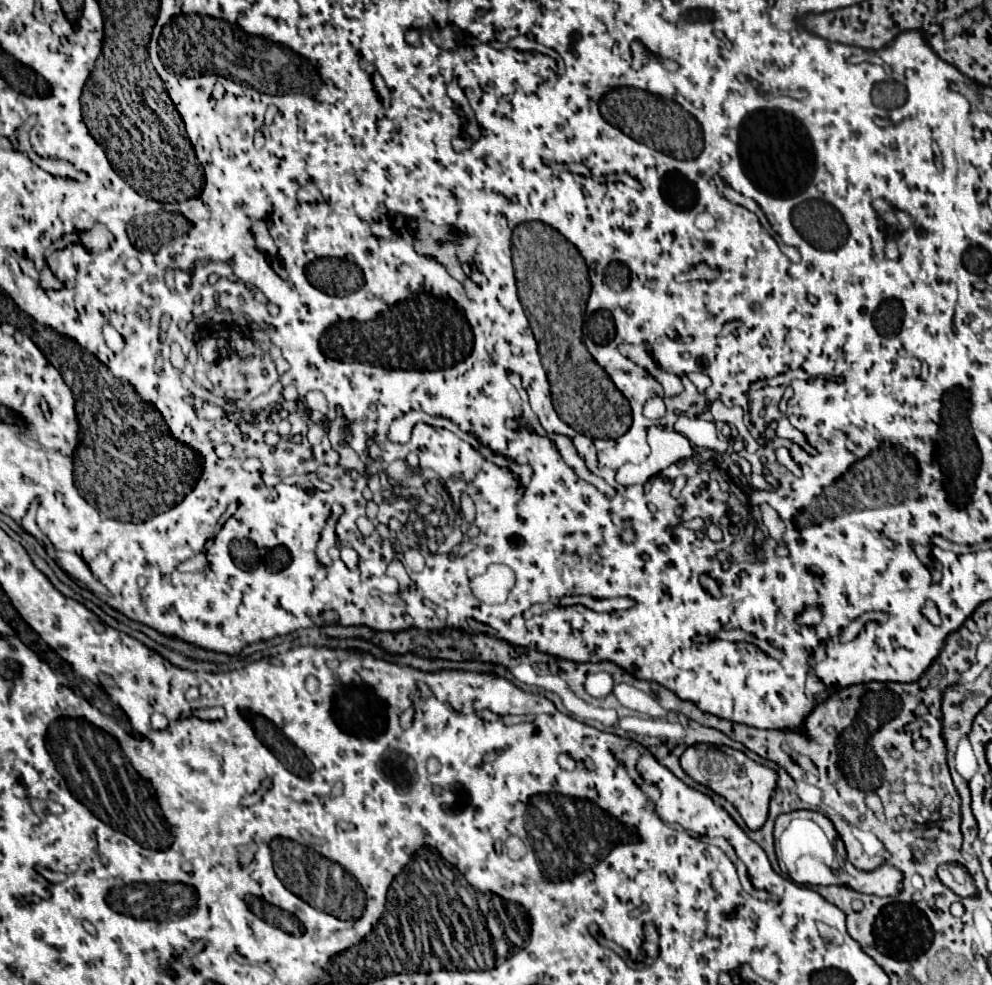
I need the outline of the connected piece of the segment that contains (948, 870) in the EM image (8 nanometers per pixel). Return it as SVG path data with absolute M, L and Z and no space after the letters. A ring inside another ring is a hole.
M956 863L938 865L936 875L942 881L942 885L946 885L950 891L954 891L960 897L970 897L976 893L976 887L972 885L972 877L962 865L956 865Z

